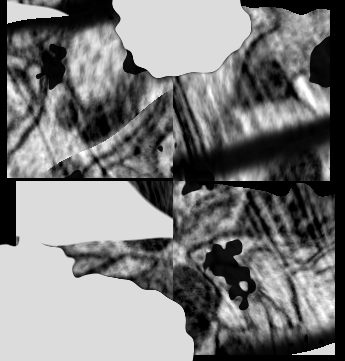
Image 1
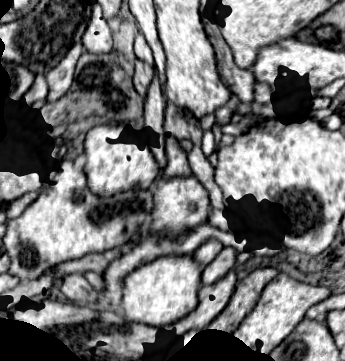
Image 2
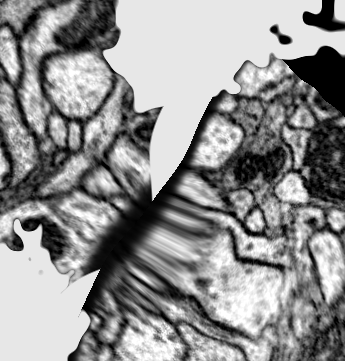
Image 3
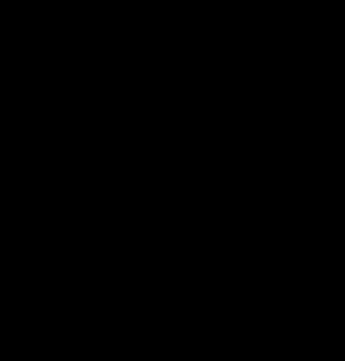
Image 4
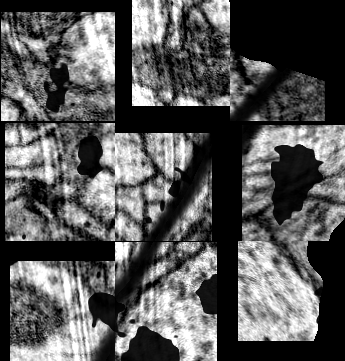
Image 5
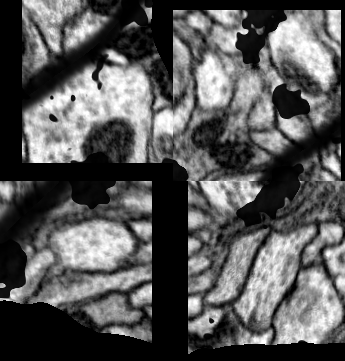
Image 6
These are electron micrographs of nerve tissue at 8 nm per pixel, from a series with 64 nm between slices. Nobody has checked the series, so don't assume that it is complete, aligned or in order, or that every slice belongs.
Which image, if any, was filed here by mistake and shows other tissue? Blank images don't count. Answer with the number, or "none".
5

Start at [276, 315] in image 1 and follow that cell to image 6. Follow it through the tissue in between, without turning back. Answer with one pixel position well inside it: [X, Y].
[263, 117]

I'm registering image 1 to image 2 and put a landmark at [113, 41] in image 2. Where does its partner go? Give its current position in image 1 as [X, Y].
[250, 318]

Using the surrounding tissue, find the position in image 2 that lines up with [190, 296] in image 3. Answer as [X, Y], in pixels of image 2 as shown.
[215, 76]

